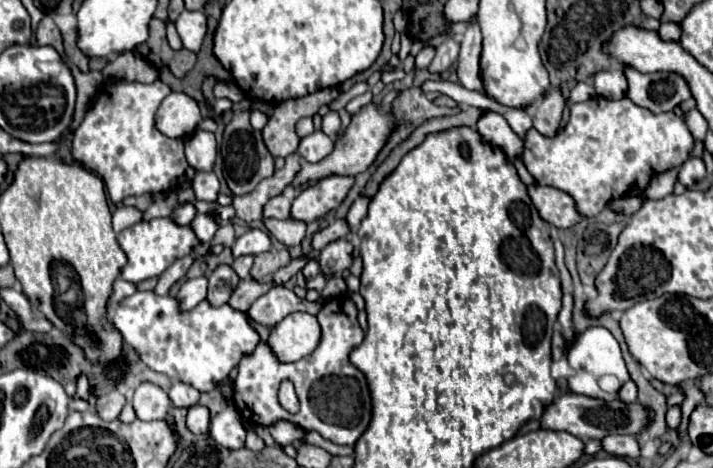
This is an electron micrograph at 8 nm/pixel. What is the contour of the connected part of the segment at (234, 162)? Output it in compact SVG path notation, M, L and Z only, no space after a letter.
M243 99L233 105L233 121L225 127L223 143L221 143L221 157L223 157L223 175L233 191L233 195L251 193L259 181L271 177L275 173L275 159L269 155L261 131L255 131L249 123L249 101Z

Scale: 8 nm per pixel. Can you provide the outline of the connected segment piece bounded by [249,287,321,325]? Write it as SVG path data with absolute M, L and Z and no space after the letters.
M273 287L267 295L261 295L249 309L249 317L259 325L277 325L283 317L295 311L305 311L315 315L321 307L321 301L309 303L299 299L293 291L285 287Z

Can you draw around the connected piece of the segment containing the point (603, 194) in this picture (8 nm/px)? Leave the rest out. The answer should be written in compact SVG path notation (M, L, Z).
M593 97L571 105L569 121L557 137L547 139L531 129L525 139L523 163L539 185L569 193L589 219L613 199L641 195L653 175L679 167L691 147L693 135L673 111L653 115L627 97L619 101Z

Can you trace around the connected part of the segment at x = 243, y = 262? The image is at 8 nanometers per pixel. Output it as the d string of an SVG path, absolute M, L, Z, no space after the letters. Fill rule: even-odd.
M251 255L237 257L237 259L235 259L235 263L233 263L233 271L235 271L235 273L241 277L241 279L249 277L251 267L253 267L253 257L251 257Z

